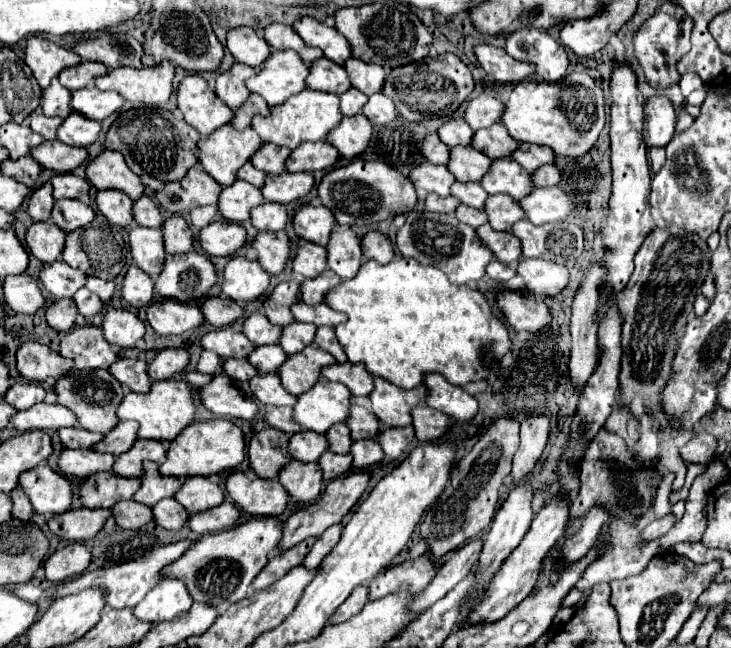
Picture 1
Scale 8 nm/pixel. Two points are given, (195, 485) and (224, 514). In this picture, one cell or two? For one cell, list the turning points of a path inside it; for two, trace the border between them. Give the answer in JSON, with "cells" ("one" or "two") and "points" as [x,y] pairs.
{"cells":"two","points":[[189,514],[203,512],[204,510],[208,510],[208,508],[219,506],[220,504],[223,504],[225,502],[226,498]]}

